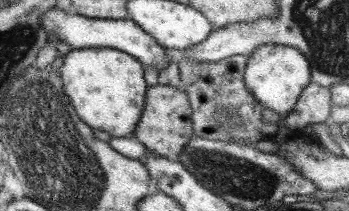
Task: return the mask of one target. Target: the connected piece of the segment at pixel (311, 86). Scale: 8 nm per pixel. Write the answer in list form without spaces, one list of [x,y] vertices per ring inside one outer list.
[[[309,82],[298,95],[294,111],[282,119],[282,125],[293,130],[294,133],[302,132],[307,124],[328,122],[332,108],[330,91],[316,83]]]

